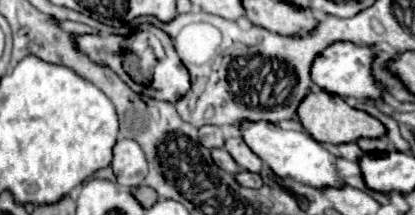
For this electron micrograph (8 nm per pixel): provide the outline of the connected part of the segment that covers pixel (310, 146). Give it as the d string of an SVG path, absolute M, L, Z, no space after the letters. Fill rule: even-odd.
M286 120L276 124L270 122L242 122L242 138L248 148L266 162L278 178L292 178L310 188L342 188L344 182L338 174L338 158L316 142L297 120Z

